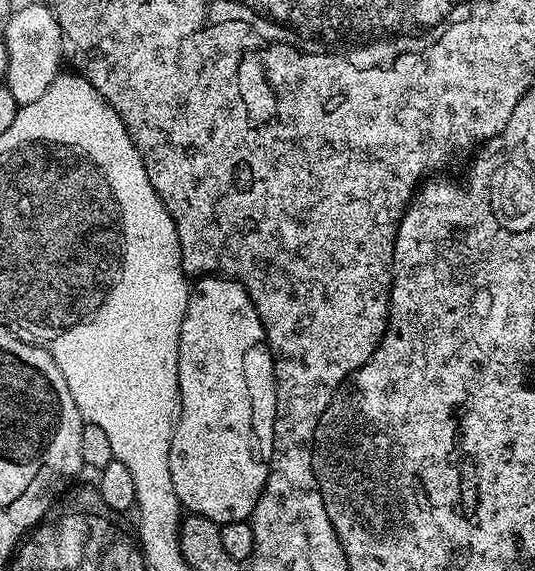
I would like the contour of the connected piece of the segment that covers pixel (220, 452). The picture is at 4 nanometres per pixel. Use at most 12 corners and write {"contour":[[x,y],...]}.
{"contour":[[230,277],[190,286],[169,475],[180,506],[246,521],[267,482]]}

